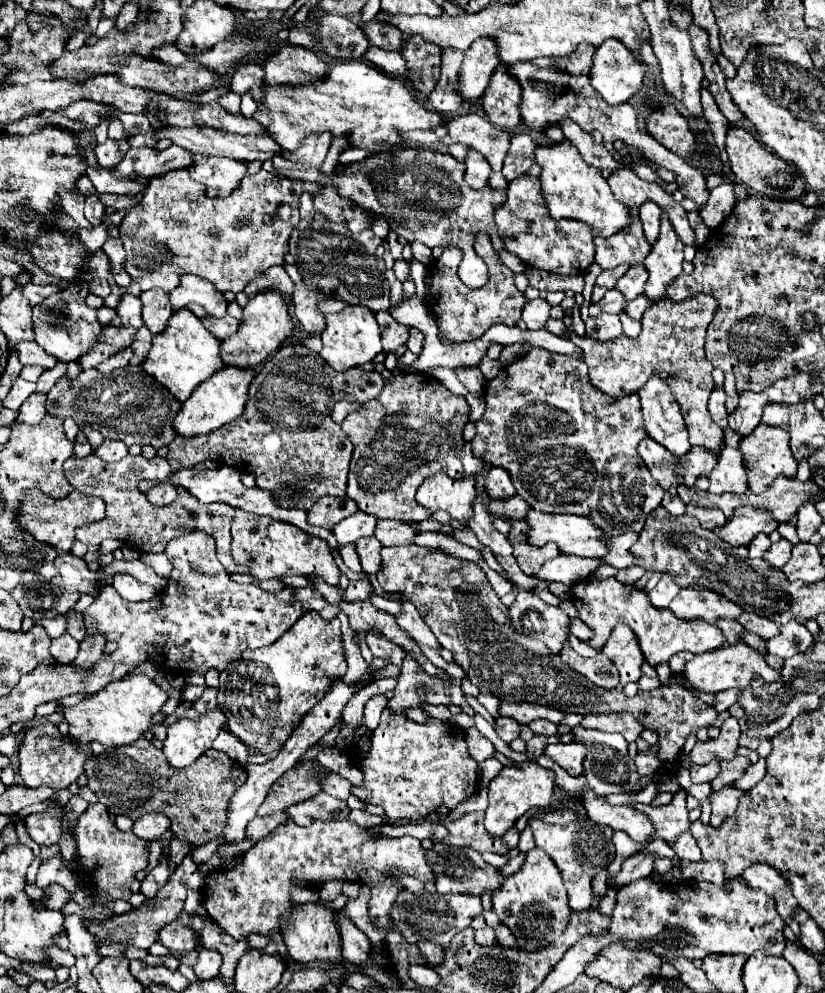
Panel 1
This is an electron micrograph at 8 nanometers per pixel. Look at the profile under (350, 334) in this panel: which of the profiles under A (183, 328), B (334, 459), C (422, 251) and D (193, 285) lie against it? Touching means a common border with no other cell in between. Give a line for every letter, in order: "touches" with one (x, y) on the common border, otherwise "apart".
A: apart
B: touches (332, 366)
C: apart
D: apart

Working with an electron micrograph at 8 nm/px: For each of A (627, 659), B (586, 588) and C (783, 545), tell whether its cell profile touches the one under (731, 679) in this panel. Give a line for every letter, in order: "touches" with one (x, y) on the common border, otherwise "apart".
A: apart
B: touches (708, 650)
C: apart

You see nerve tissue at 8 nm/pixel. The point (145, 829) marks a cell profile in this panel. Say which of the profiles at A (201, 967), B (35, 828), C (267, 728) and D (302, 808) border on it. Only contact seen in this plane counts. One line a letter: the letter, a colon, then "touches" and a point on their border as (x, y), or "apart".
A: apart
B: apart
C: apart
D: apart

